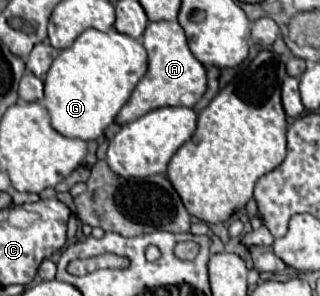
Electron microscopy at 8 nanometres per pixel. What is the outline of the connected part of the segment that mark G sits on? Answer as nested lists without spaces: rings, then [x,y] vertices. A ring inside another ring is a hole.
[[[97,29],[83,31],[75,43],[59,53],[51,69],[45,75],[45,107],[51,115],[51,125],[65,137],[77,137],[83,141],[99,139],[113,123],[119,109],[129,101],[135,85],[147,71],[147,51],[141,41],[109,29],[107,33]]]

